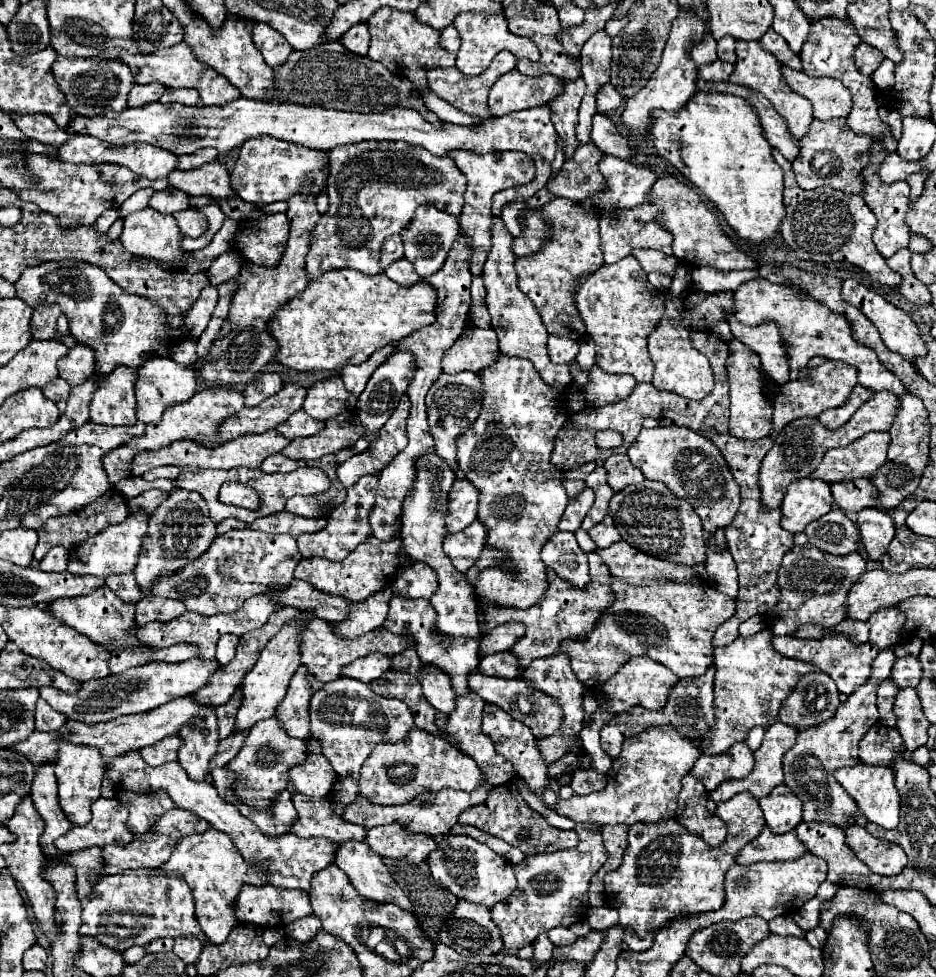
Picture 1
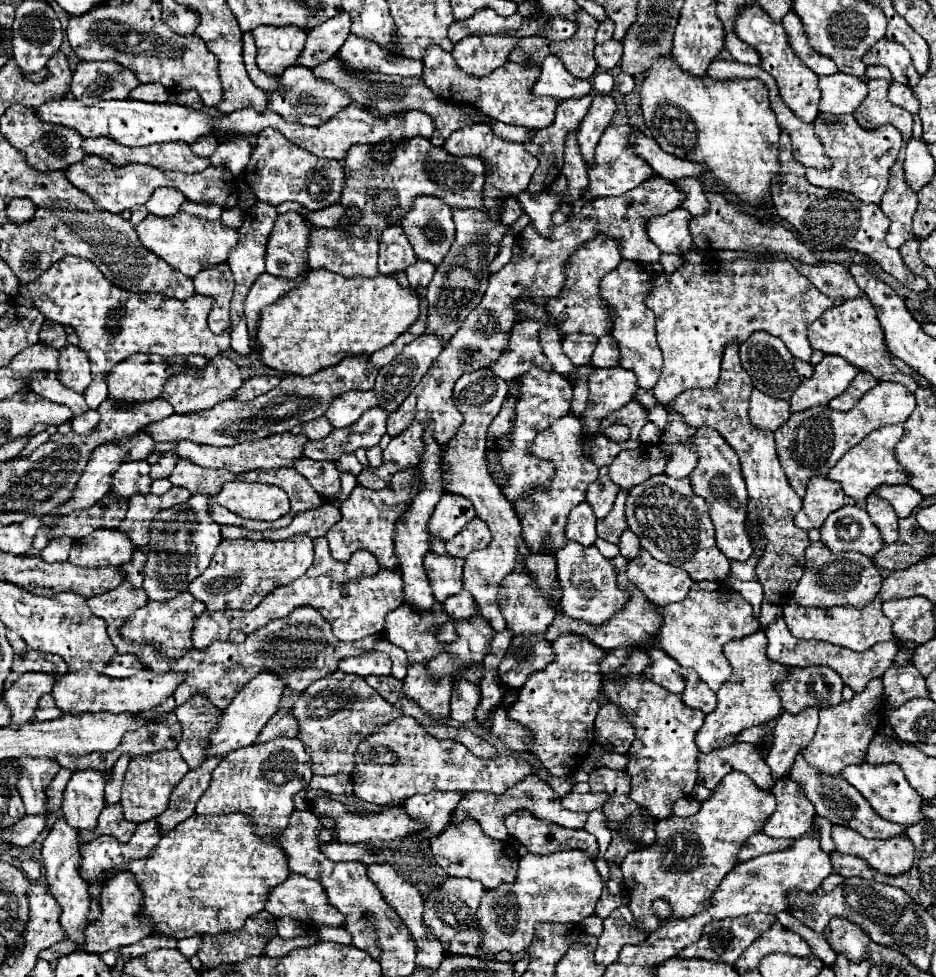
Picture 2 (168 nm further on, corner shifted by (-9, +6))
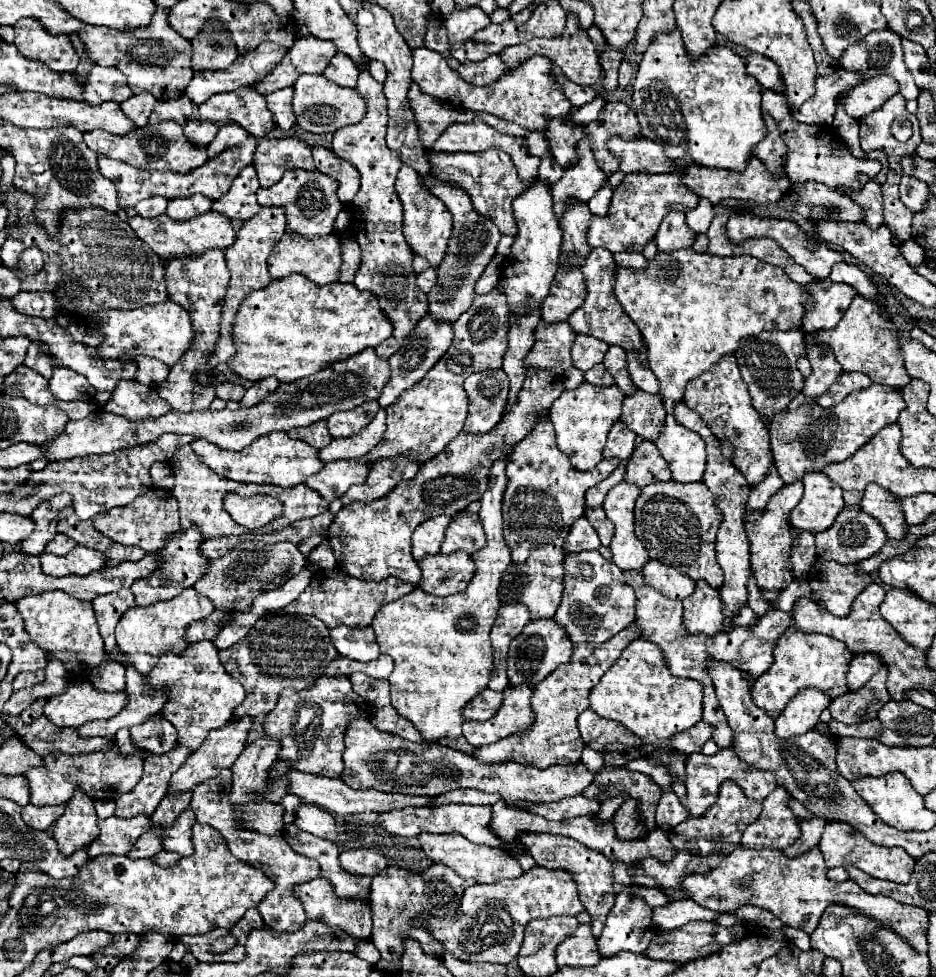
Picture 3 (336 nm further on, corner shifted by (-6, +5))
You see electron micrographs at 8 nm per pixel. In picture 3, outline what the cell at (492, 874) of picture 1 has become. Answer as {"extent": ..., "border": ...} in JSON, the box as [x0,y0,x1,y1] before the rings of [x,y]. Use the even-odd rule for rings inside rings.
{"extent":[417,832,523,882],"border":[[[423,832],[417,838],[419,838],[419,846],[423,848],[423,852],[427,854],[429,860],[453,868],[463,878],[475,878],[477,882],[499,882],[503,878],[517,878],[523,874],[519,862],[509,852],[503,852],[503,848],[471,844],[465,836],[459,836],[457,832],[439,834],[439,836]]]}

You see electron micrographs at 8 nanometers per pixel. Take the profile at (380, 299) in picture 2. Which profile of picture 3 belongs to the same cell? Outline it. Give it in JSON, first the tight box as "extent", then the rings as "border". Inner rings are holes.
{"extent":[229,274,393,382],"border":[[[291,274],[281,280],[273,280],[267,288],[257,290],[241,302],[241,308],[235,316],[235,346],[237,354],[229,360],[231,372],[239,374],[245,380],[263,380],[275,376],[279,382],[295,382],[305,376],[313,376],[323,368],[331,366],[337,360],[345,360],[365,348],[373,348],[387,340],[393,332],[391,320],[383,316],[379,300],[375,294],[355,288],[355,284],[331,282],[325,286],[307,280],[303,274]]]}

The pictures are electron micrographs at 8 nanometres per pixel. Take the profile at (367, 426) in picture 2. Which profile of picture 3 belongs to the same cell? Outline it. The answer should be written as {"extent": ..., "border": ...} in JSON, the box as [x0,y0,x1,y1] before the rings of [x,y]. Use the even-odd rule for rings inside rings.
{"extent":[319,408,385,462],"border":[[[379,408],[375,418],[371,420],[371,424],[367,424],[367,428],[363,428],[363,432],[349,438],[333,438],[327,448],[319,450],[319,456],[323,462],[361,458],[379,444],[379,440],[383,438],[383,432],[385,432],[385,410]]]}

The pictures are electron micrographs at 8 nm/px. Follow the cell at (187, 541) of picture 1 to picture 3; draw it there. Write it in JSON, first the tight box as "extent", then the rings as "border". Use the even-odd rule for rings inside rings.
{"extent":[131,524,209,606],"border":[[[195,524],[187,530],[175,532],[175,536],[171,536],[171,538],[167,538],[167,544],[163,546],[163,550],[153,554],[153,556],[159,556],[159,562],[161,562],[159,568],[155,568],[155,574],[151,574],[147,578],[139,578],[131,586],[137,606],[149,606],[159,600],[173,600],[185,588],[193,586],[203,576],[203,572],[207,570],[207,564],[209,564],[209,560],[199,552],[201,542],[203,542],[203,534],[199,532],[199,528],[195,528]]]}

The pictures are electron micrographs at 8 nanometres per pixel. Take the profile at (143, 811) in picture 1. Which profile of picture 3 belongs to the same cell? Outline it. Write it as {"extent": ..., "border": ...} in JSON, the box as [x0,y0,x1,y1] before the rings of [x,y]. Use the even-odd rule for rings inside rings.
{"extent":[115,746,191,818],"border":[[[175,746],[167,754],[145,754],[143,776],[131,792],[115,800],[117,804],[115,816],[119,818],[133,818],[137,814],[151,816],[157,804],[167,794],[173,772],[181,768],[181,764],[187,760],[189,754],[191,750],[185,746]]]}

